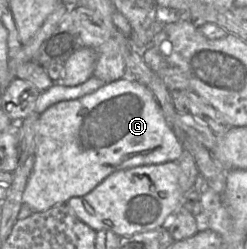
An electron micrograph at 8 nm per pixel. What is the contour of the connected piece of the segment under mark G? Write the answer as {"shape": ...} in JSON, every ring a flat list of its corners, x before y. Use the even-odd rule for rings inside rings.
{"shape":[[130,77,46,109,36,123,35,144,34,166,22,198,33,213,86,195,116,171,177,161,184,150,153,94]]}

